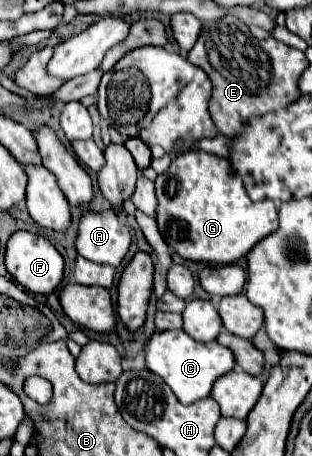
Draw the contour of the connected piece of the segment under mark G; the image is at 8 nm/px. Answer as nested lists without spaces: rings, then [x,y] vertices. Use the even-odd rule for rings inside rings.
[[[189,150],[181,152],[173,158],[171,166],[157,176],[155,180],[155,194],[157,194],[157,226],[159,232],[165,236],[169,246],[175,246],[177,254],[185,260],[193,262],[207,262],[207,264],[233,264],[243,258],[261,238],[277,230],[277,206],[271,200],[253,202],[239,176],[233,174],[229,160],[219,158],[215,154],[207,154],[203,150]]]

